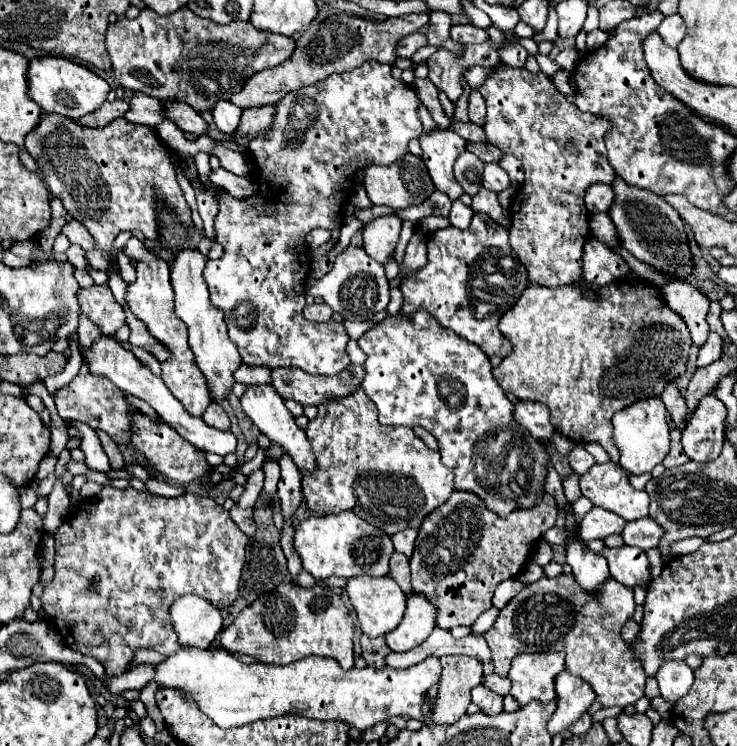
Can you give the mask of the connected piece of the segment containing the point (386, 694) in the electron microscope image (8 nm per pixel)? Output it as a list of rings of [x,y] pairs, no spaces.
[[[214,644],[210,648],[192,648],[192,646],[180,646],[172,656],[168,656],[164,662],[154,666],[154,682],[160,688],[170,688],[176,692],[182,692],[186,698],[194,700],[198,708],[212,718],[222,728],[242,726],[252,720],[260,718],[272,718],[280,714],[300,714],[308,718],[320,718],[320,720],[342,720],[358,730],[364,730],[376,722],[382,722],[388,716],[408,716],[414,720],[420,720],[426,724],[422,716],[422,696],[426,690],[440,680],[440,660],[436,656],[428,656],[420,664],[414,664],[404,670],[394,668],[352,668],[344,672],[336,660],[322,658],[322,656],[304,656],[288,666],[276,666],[276,664],[242,664],[234,656],[230,656],[226,650],[216,648]]]

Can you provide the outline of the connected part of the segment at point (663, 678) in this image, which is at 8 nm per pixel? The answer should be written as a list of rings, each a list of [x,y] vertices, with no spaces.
[[[668,662],[660,668],[656,680],[660,686],[660,694],[674,704],[692,686],[692,670],[686,662]]]

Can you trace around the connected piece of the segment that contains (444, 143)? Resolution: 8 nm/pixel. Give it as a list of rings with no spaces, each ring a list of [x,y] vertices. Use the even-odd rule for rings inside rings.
[[[430,130],[420,134],[422,160],[432,176],[436,190],[458,200],[464,192],[452,174],[456,158],[466,150],[466,140],[460,134],[444,134],[442,130]]]

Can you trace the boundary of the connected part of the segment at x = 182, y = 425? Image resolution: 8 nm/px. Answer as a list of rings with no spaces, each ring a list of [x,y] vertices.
[[[102,336],[98,338],[96,342],[92,342],[90,348],[82,348],[78,344],[78,352],[82,354],[82,362],[88,366],[88,370],[92,374],[100,374],[100,376],[106,376],[108,380],[112,380],[120,390],[128,392],[128,394],[134,394],[138,398],[142,398],[144,402],[148,402],[156,414],[166,422],[170,424],[184,440],[188,440],[192,446],[204,450],[204,452],[214,452],[214,454],[220,454],[220,456],[226,456],[230,452],[236,450],[236,436],[228,430],[218,430],[218,428],[212,428],[208,426],[202,418],[196,418],[192,414],[188,414],[184,410],[184,406],[172,396],[172,392],[166,388],[164,380],[160,376],[154,376],[152,370],[142,364],[130,350],[126,350],[124,346],[120,346],[114,338],[110,336]]]

